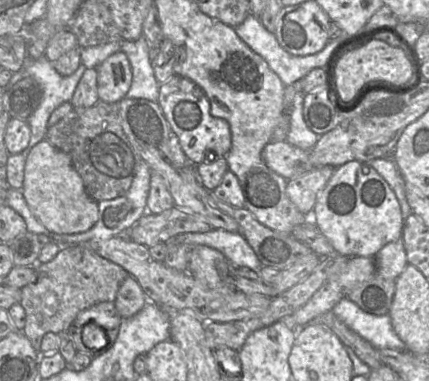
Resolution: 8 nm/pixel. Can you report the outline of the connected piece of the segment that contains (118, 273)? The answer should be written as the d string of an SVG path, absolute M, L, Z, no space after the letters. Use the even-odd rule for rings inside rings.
M83 245L61 246L55 258L47 263L37 263L34 267L36 280L21 288L19 303L26 313L22 332L38 352L46 333L67 331L82 310L100 302L114 302L121 283L129 275L120 265Z

